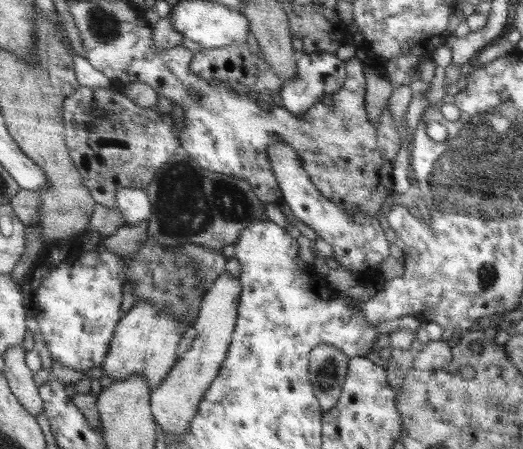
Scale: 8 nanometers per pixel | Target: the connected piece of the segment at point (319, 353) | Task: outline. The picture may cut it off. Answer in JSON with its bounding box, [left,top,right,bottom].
[309,341,350,410]

